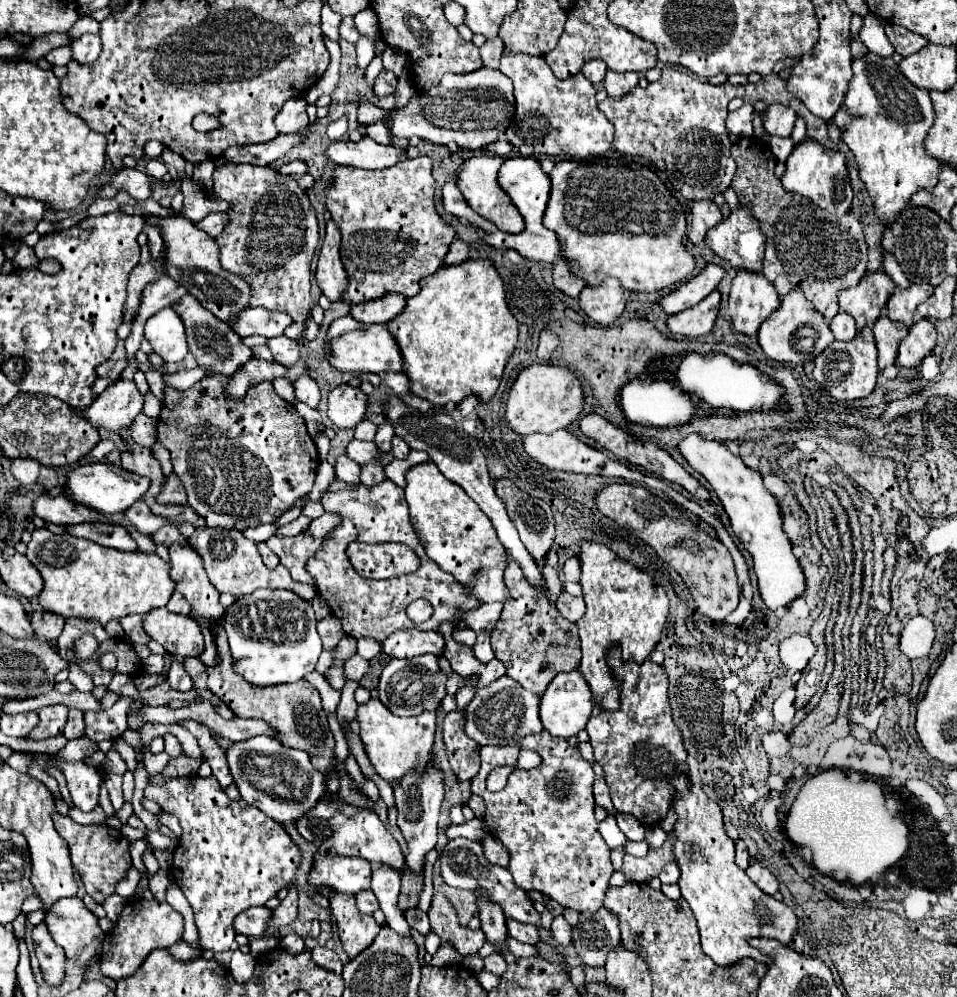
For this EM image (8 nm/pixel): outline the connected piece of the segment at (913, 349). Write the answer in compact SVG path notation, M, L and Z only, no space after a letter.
M919 318L911 328L907 338L899 344L897 362L905 368L919 366L921 360L935 348L937 332L929 318Z

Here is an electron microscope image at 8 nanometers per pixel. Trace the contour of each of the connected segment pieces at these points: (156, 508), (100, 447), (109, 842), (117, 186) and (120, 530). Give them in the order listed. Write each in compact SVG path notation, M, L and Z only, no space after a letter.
M149 498L147 504L159 516L167 516L171 520L187 520L195 528L203 528L205 526L205 518L199 516L189 504L159 504L155 498Z
M101 440L101 442L91 450L91 458L103 460L103 456L107 456L111 450L115 450L115 442L113 442L113 440Z
M55 814L53 822L59 836L63 836L69 844L73 868L77 870L87 894L101 904L107 896L115 892L115 884L131 868L129 840L123 838L123 834L111 826L81 826L81 824L75 824L69 816L61 816L61 814Z
M123 168L121 172L115 172L107 182L101 182L97 188L101 190L101 198L113 198L119 192L127 192L137 202L151 198L153 186L151 176L137 168Z
M83 522L75 526L65 526L69 534L77 538L87 538L91 542L97 542L107 548L117 548L117 550L137 550L135 540L129 536L129 532L123 526L115 524L101 524L101 522Z

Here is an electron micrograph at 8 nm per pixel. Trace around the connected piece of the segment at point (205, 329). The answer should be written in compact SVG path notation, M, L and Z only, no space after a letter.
M185 294L183 300L173 304L175 312L181 316L185 330L187 330L187 344L189 352L193 352L197 364L201 370L207 372L207 376L233 376L239 364L245 364L251 358L251 350L243 344L241 336L237 336L231 326L215 318L207 308L199 304L199 300L191 294Z

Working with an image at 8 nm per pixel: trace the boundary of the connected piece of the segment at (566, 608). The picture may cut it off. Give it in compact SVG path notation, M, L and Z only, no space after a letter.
M562 591L555 602L557 609L570 622L577 622L585 613L586 606L582 597L571 596L569 593Z

